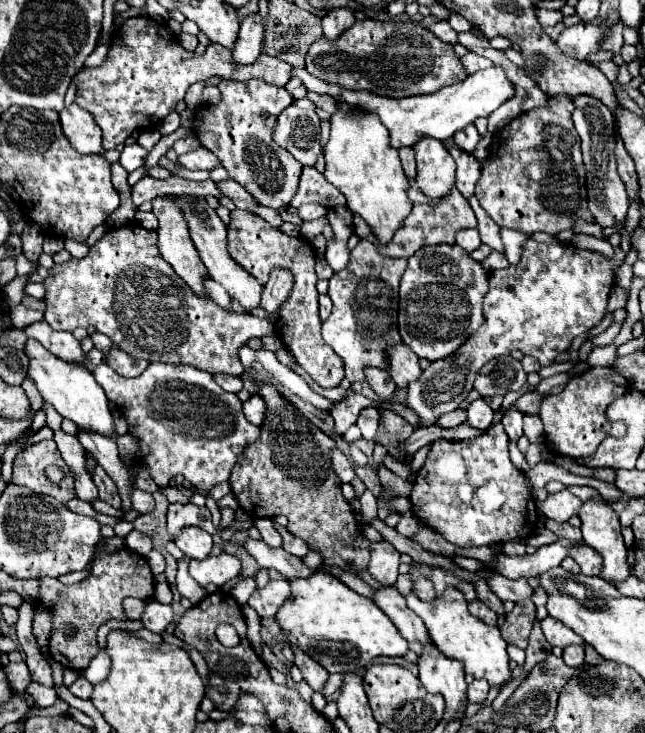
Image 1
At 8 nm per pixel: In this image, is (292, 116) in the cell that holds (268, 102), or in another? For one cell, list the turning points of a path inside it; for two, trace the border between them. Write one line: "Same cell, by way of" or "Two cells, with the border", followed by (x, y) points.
Two cells, with the border (294, 103), (278, 116), (273, 139), (282, 148), (288, 150), (292, 156), (295, 156), (295, 159), (303, 167)

